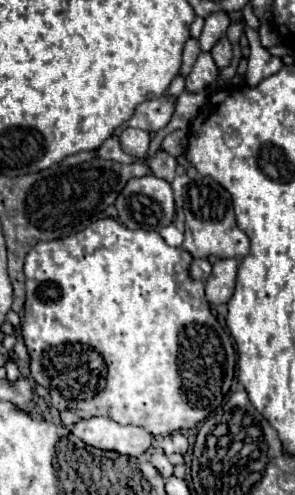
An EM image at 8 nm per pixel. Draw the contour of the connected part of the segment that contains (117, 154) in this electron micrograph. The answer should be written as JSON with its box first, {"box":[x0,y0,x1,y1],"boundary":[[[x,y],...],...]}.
{"box":[98,136,136,164],"boundary":[[[110,136],[100,148],[98,148],[98,156],[100,158],[106,158],[106,160],[116,160],[116,162],[124,162],[124,164],[130,164],[130,162],[136,162],[132,156],[124,154],[122,148],[120,148],[120,140],[118,136]]]}

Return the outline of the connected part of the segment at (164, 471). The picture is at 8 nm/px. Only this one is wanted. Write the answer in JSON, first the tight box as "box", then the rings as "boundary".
{"box":[150,452,174,478],"boundary":[[[164,452],[154,454],[154,456],[150,458],[150,462],[156,466],[156,470],[162,474],[162,478],[170,478],[170,476],[172,476],[174,466],[168,462],[168,458],[166,458],[166,454],[164,454]]]}

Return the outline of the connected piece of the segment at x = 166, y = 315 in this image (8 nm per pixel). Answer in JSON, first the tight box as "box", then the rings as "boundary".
{"box":[22,218,236,436],"boundary":[[[114,218],[94,220],[84,232],[50,242],[38,242],[26,256],[24,272],[26,272],[26,304],[24,304],[24,320],[22,320],[22,340],[30,352],[30,372],[36,384],[44,386],[50,394],[60,394],[60,404],[54,398],[54,408],[68,408],[78,412],[80,418],[106,416],[116,420],[118,424],[136,424],[146,428],[152,436],[166,436],[178,430],[194,428],[202,422],[228,394],[234,378],[236,366],[236,350],[228,332],[220,326],[220,322],[212,316],[206,298],[204,298],[204,282],[194,280],[188,272],[192,256],[184,248],[168,246],[158,232],[130,230]]]}

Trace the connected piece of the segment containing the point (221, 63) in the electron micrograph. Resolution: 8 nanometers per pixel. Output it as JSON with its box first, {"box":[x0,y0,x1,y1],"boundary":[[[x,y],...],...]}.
{"box":[210,36,232,68],"boundary":[[[222,36],[214,44],[214,48],[210,52],[212,52],[212,58],[216,60],[216,66],[218,68],[226,68],[230,64],[230,58],[232,58],[232,44],[230,44],[230,40],[226,36]]]}

